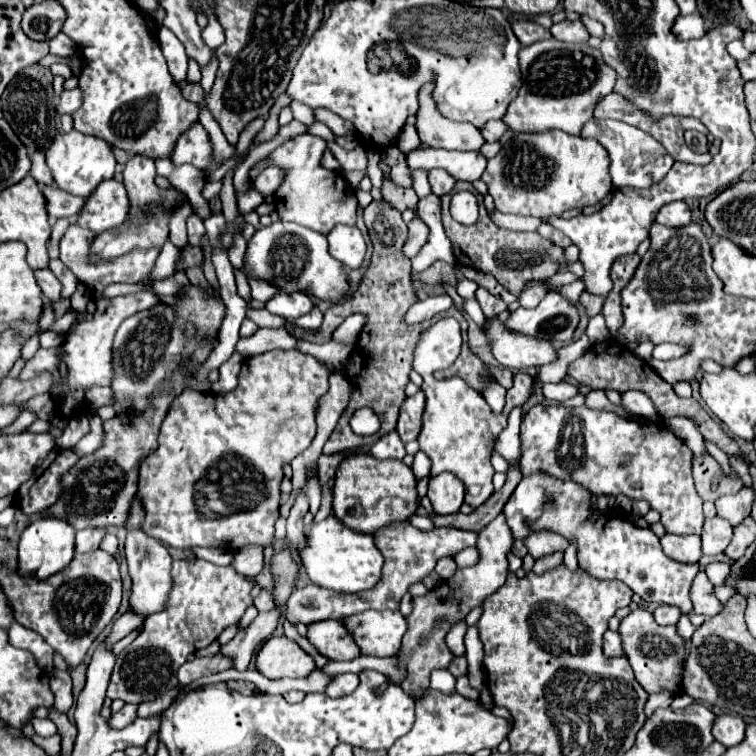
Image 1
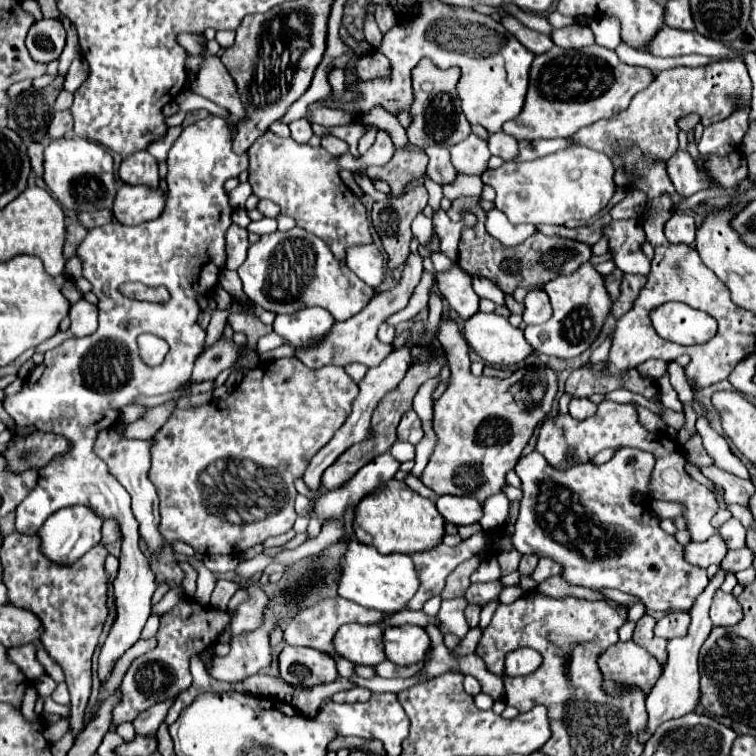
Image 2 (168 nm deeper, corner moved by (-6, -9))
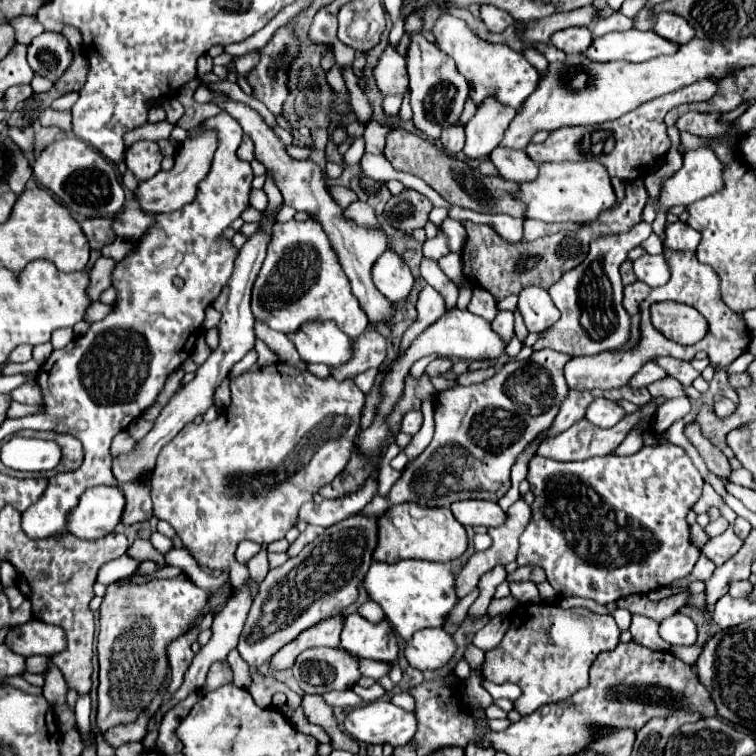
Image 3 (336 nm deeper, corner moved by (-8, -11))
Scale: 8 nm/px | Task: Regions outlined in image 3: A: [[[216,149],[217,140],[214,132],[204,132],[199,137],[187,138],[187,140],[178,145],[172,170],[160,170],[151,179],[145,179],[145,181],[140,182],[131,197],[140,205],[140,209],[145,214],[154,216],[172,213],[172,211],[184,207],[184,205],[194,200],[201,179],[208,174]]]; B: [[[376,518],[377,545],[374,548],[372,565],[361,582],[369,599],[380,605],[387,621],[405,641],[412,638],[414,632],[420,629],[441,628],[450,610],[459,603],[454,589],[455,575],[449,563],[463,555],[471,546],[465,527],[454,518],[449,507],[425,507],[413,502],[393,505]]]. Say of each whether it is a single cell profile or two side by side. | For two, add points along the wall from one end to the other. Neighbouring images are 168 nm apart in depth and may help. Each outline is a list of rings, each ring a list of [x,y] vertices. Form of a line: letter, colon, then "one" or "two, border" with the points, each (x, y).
A: one
B: two, border (373, 561), (379, 560), (392, 563), (401, 558), (417, 558), (446, 562), (448, 564)

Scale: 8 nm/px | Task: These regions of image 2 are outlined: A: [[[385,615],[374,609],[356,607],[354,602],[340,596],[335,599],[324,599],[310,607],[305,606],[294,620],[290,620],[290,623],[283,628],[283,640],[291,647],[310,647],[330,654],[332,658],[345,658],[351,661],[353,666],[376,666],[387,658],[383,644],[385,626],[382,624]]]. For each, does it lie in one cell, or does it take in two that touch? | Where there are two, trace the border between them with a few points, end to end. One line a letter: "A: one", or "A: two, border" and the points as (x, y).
A: two, border (381, 624), (343, 624), (332, 640), (333, 647), (340, 656)

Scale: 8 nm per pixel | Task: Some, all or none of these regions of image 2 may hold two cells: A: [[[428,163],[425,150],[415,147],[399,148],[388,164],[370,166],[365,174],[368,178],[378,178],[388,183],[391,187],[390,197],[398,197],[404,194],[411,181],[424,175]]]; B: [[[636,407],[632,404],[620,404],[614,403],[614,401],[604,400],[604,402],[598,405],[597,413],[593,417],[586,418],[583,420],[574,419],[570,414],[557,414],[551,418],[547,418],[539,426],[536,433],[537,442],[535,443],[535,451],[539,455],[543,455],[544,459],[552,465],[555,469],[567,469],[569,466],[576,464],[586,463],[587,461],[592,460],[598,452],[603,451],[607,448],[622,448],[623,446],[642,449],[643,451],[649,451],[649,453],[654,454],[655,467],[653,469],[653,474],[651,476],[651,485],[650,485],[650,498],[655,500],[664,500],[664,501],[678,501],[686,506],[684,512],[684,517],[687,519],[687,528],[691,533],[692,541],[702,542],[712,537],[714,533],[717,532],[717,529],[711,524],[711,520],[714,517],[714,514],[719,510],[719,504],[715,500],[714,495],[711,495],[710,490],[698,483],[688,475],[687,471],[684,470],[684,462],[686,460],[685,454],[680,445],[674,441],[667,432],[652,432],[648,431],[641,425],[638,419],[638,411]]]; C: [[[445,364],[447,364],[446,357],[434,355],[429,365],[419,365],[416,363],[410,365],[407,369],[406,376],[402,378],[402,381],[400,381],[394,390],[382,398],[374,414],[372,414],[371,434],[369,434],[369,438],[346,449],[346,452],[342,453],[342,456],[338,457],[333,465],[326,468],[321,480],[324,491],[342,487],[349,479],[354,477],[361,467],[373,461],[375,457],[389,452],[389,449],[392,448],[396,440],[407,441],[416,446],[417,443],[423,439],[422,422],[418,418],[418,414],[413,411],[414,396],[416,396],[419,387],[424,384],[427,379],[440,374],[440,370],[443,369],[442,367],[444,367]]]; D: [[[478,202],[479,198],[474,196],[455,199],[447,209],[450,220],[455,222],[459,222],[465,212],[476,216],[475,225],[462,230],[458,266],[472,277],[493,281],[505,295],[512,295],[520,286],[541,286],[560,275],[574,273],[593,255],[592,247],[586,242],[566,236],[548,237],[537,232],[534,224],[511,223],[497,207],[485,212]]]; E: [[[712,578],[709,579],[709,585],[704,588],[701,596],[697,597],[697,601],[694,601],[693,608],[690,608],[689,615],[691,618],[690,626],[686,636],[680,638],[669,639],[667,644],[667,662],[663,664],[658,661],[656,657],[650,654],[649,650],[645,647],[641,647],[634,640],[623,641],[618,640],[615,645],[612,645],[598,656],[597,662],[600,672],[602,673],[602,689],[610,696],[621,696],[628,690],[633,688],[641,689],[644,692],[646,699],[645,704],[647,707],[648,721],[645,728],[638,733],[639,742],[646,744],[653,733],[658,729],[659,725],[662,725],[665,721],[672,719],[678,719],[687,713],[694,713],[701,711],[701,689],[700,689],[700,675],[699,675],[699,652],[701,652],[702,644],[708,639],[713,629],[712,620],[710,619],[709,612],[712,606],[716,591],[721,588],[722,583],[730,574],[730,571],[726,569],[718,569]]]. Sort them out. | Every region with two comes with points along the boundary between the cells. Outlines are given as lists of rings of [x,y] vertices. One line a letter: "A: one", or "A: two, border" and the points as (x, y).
A: one
B: one
C: two, border (412, 410), (410, 409), (399, 421), (396, 427), (397, 439)
D: two, border (486, 212), (484, 228), (491, 236), (506, 246), (522, 242), (534, 231), (536, 232)
E: two, border (665, 664), (657, 680), (647, 696)

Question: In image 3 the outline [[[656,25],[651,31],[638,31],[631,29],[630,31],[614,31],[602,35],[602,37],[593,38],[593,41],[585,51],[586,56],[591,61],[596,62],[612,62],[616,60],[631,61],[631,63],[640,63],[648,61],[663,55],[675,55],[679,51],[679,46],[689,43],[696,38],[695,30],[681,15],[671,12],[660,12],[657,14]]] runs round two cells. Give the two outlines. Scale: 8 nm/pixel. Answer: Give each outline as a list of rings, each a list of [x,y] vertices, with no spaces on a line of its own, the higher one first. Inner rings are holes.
[[[660,12],[660,14],[657,14],[657,19],[653,30],[658,35],[679,44],[679,46],[696,38],[695,30],[693,30],[693,27],[689,25],[686,19],[681,18],[681,15],[671,12]]]
[[[654,30],[614,31],[593,38],[585,51],[591,61],[612,62],[616,60],[640,63],[663,55],[675,55],[679,51],[679,44],[658,35]]]

